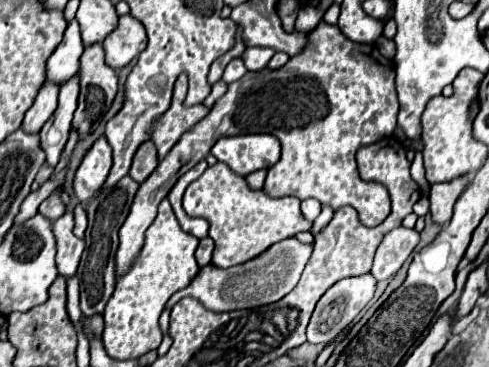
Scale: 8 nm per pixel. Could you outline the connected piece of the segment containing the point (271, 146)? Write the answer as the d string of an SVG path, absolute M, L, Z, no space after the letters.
M250 133L218 139L210 151L236 175L270 169L280 159L280 141L268 133Z

